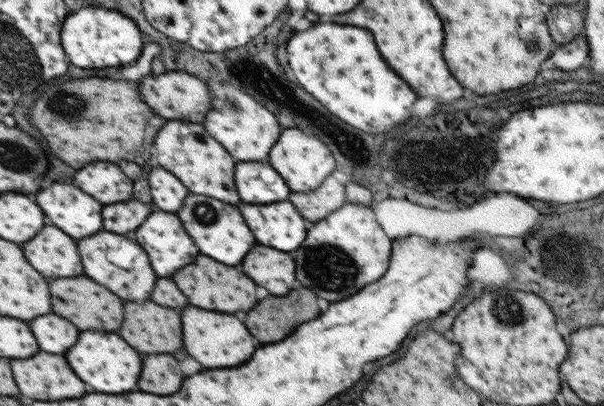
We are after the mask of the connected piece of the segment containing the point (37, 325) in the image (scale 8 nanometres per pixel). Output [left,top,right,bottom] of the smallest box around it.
[32,315,78,353]

